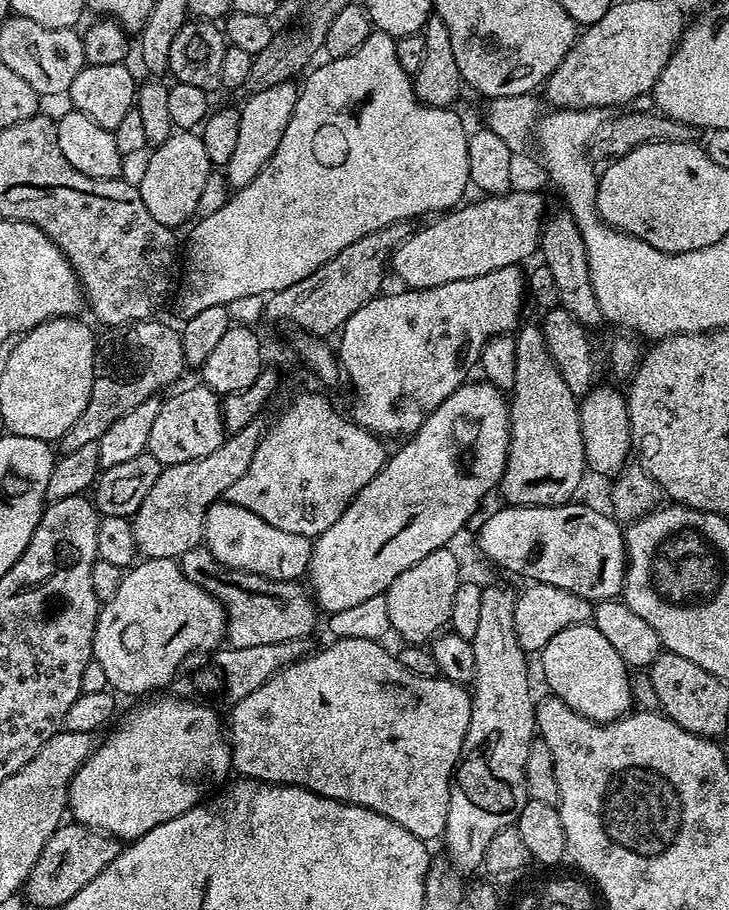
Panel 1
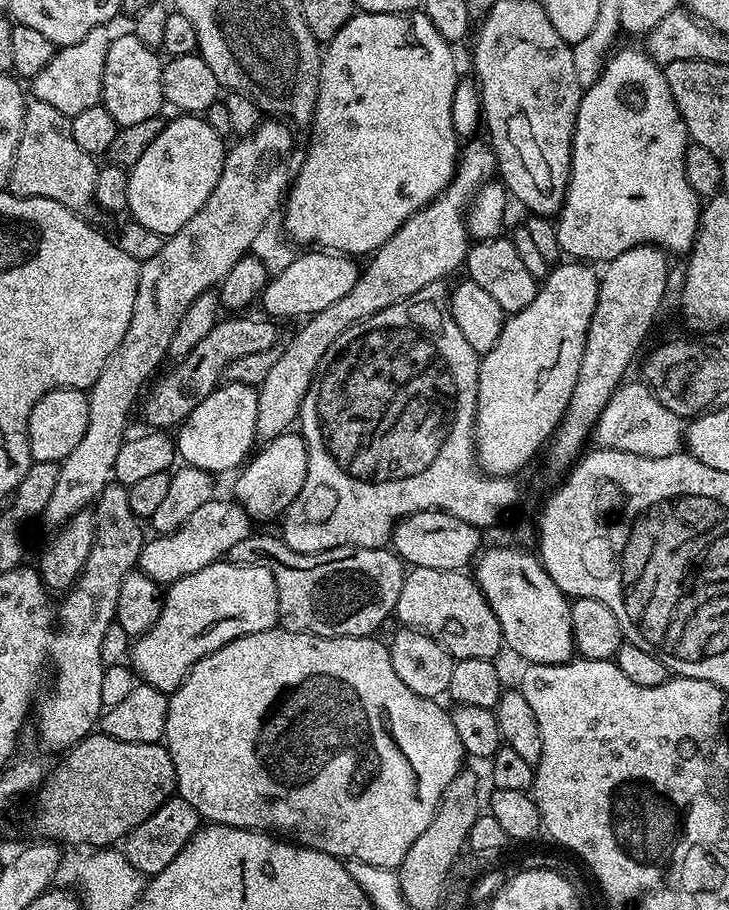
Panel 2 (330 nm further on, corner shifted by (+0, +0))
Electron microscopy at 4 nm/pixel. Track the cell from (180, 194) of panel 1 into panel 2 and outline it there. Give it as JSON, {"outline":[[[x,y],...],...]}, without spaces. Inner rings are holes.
{"outline":[[[180,114],[177,120],[168,120],[162,134],[158,138],[147,141],[143,145],[144,153],[136,160],[136,165],[131,165],[128,173],[130,198],[128,199],[128,212],[131,219],[136,220],[146,230],[154,230],[154,234],[165,238],[173,236],[202,206],[206,206],[206,198],[214,194],[214,186],[218,186],[218,178],[222,178],[224,169],[225,141],[214,129],[210,127],[207,119],[196,114]]]}

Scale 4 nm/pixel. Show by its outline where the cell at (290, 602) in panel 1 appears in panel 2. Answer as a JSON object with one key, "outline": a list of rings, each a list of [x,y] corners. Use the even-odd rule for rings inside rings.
{"outline":[[[253,534],[230,546],[227,559],[234,564],[261,564],[274,574],[280,599],[279,627],[285,632],[305,632],[311,636],[371,636],[379,633],[384,621],[395,613],[406,565],[391,547],[326,548],[319,552],[296,552],[279,535]]]}

